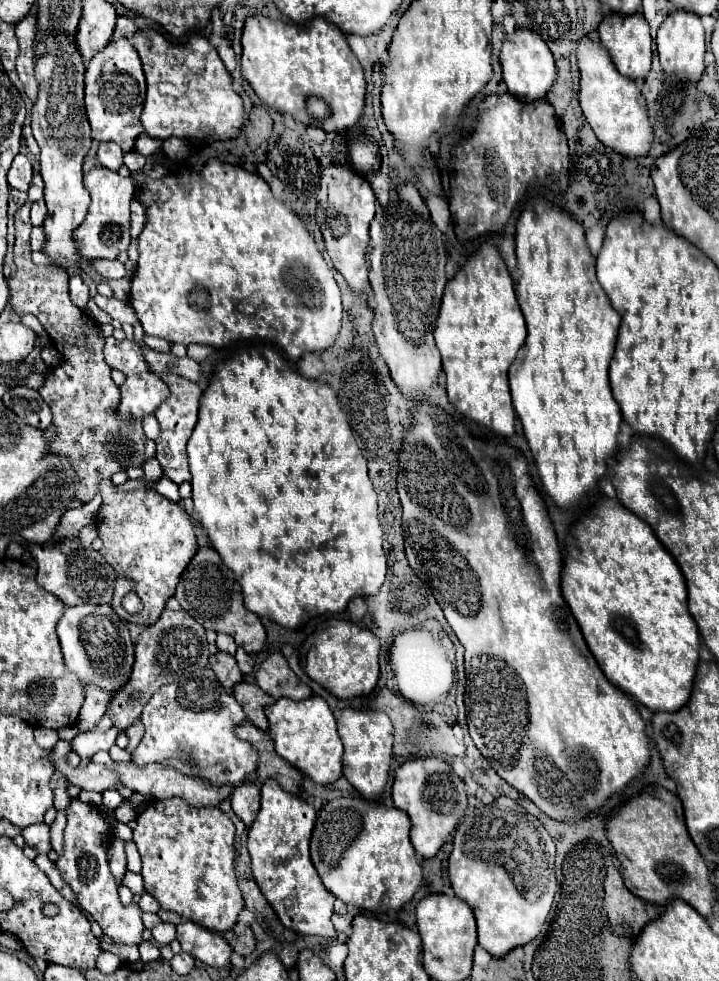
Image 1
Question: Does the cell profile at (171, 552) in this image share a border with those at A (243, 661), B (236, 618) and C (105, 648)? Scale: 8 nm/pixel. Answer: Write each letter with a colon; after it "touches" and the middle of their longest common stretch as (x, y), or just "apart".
A: apart
B: touches (183, 571)
C: touches (117, 614)

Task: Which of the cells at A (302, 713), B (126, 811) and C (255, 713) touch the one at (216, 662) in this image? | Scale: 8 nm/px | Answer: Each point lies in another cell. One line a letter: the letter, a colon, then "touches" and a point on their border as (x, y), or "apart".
A: apart
B: apart
C: touches (235, 685)

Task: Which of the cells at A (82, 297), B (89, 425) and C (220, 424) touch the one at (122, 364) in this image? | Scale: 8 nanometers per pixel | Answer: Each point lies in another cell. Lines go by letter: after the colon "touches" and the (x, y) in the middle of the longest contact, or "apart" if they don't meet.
A: apart
B: touches (103, 355)
C: apart

